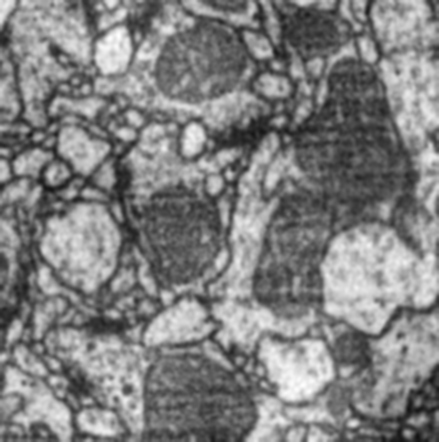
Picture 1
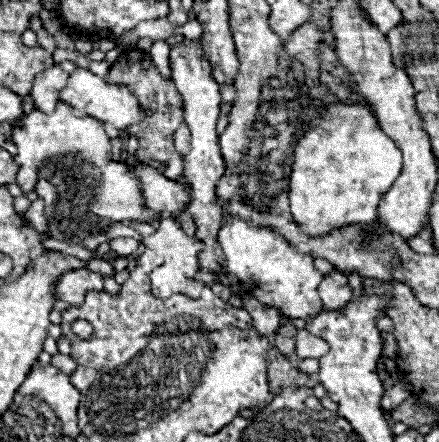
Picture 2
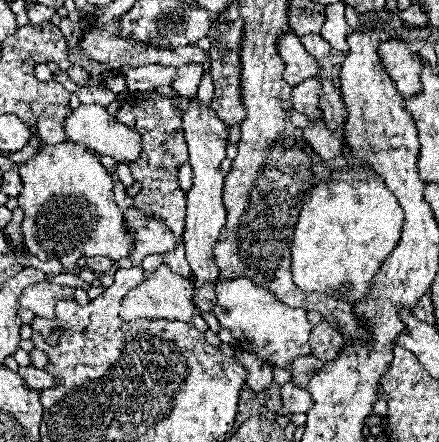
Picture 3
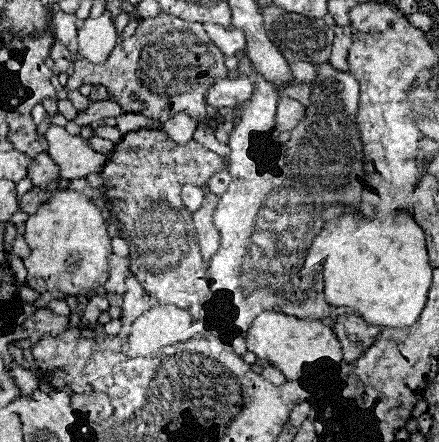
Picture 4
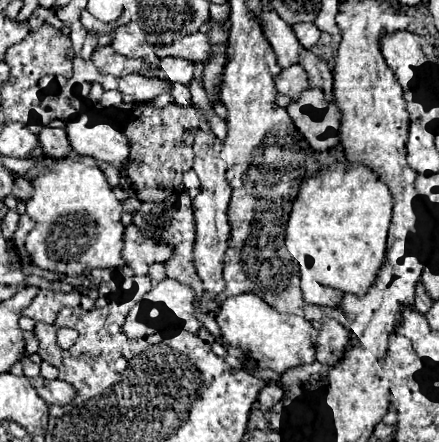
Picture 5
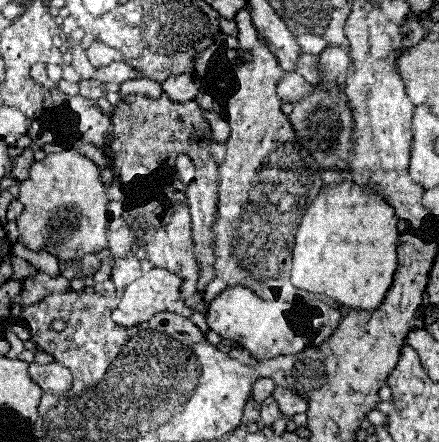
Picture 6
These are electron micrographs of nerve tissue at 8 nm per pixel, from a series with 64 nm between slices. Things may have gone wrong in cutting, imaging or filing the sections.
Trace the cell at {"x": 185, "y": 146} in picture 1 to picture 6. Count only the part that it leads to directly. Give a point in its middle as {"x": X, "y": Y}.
{"x": 181, "y": 87}

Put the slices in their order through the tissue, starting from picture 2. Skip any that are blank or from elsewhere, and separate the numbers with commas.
2, 3, 5, 6, 4, 1

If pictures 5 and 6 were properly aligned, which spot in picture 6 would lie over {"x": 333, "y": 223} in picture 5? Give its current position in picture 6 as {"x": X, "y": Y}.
{"x": 340, "y": 235}

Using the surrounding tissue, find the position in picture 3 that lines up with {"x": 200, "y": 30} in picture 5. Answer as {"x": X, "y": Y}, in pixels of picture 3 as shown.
{"x": 207, "y": 42}

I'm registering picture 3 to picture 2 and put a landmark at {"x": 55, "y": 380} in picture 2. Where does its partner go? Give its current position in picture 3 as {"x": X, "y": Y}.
{"x": 21, "y": 394}

